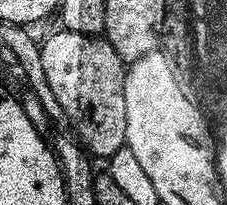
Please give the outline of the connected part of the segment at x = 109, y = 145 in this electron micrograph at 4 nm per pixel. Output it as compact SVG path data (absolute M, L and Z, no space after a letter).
M56 31L40 41L47 82L55 98L59 98L59 106L63 106L65 120L73 123L72 131L79 137L85 151L94 157L107 158L115 154L115 150L126 147L126 65L119 54L115 54L109 41L101 36Z

